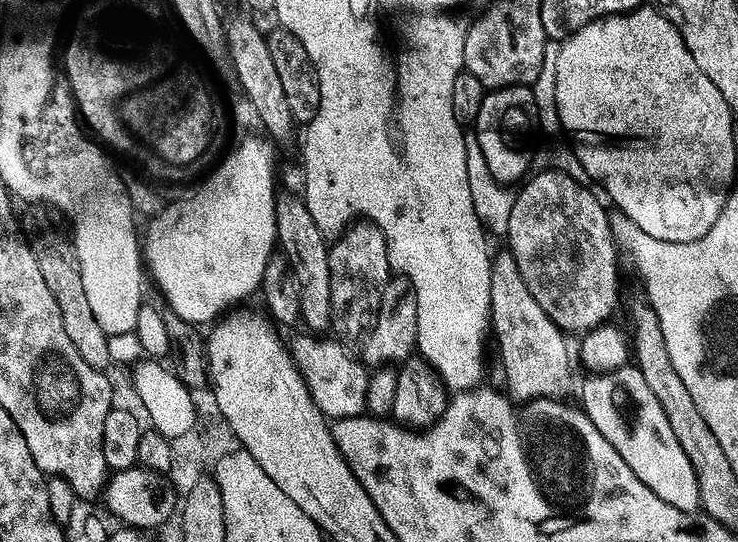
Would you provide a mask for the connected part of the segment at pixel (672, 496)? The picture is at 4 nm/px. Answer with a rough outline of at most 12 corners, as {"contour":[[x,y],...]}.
{"contour":[[639,368],[579,403],[662,502],[695,513],[694,466]]}

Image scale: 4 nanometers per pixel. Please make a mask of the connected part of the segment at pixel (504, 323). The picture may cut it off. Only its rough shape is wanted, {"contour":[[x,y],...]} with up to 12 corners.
{"contour":[[490,260],[490,328],[513,401],[567,397],[565,333],[518,262]]}

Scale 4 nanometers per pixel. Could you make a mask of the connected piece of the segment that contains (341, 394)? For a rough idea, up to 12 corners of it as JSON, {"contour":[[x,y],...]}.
{"contour":[[339,339],[286,347],[320,411],[365,411],[369,369]]}

